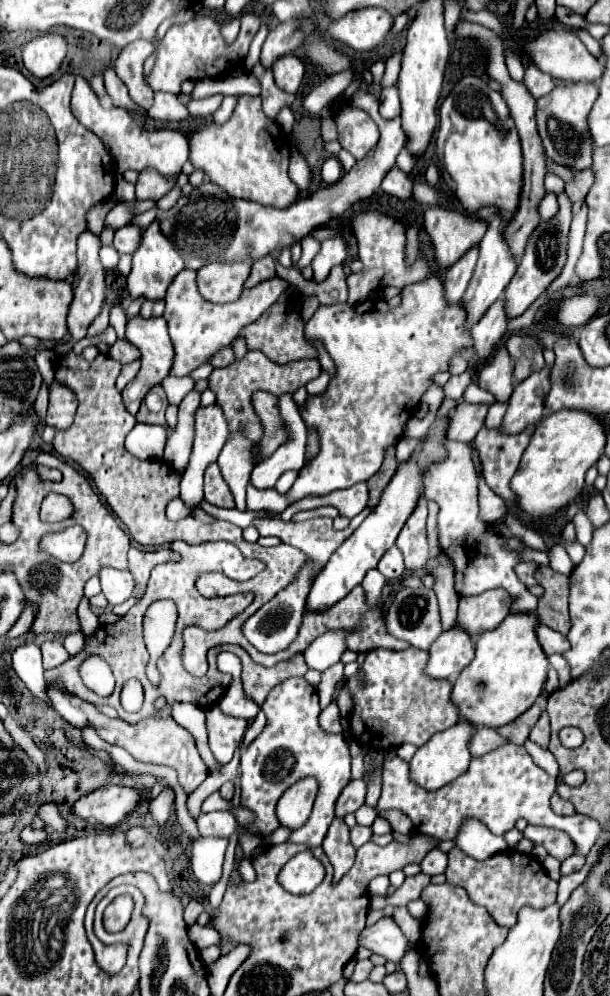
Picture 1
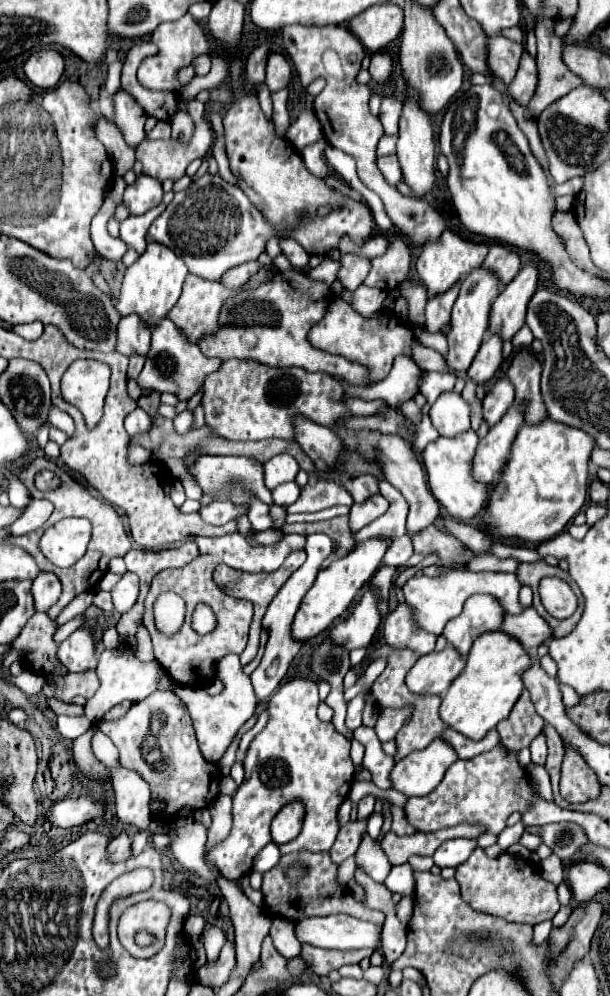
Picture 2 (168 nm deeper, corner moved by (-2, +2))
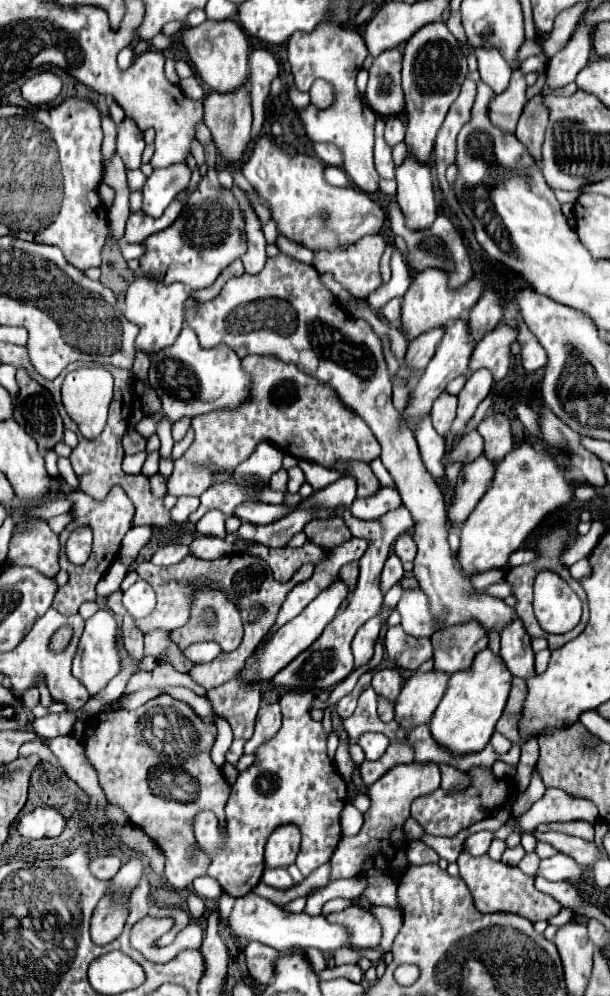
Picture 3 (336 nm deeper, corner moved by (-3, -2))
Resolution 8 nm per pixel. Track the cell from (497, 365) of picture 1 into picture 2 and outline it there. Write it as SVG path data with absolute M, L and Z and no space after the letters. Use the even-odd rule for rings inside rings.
M498 378L490 392L486 394L486 398L482 400L482 414L484 414L484 420L494 426L502 414L512 406L514 402L514 386L508 382L508 378Z

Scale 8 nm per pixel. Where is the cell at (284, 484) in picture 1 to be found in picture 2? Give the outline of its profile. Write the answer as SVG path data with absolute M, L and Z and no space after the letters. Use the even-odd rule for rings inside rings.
M286 482L286 484L282 484L282 486L276 486L274 490L272 490L272 498L274 498L274 502L278 504L278 506L290 506L296 498L298 498L298 494L300 494L300 486L296 484L296 482Z

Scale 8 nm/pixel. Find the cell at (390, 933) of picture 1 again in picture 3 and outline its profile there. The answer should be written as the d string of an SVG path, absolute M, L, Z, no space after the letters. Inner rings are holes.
M255 892L235 900L235 906L233 906L227 922L229 922L229 928L233 930L233 934L237 934L249 942L253 942L253 940L261 942L275 950L289 950L289 948L299 946L299 948L319 948L323 952L331 952L331 950L345 946L349 940L349 934L343 926L331 924L323 916L309 916L305 912L301 912L301 914L287 912L281 906L257 896Z

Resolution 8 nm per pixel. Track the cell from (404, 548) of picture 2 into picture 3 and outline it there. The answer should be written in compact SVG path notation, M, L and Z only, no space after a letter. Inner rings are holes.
M401 534L401 536L395 540L395 554L397 554L403 562L415 560L417 546L415 546L415 542L413 542L413 538L411 538L409 534Z

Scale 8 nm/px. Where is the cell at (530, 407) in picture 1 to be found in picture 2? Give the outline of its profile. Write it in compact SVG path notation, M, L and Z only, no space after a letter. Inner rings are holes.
M526 402L522 404L512 404L510 410L502 416L498 424L490 428L490 432L480 440L476 456L474 456L474 478L484 484L492 484L498 480L512 442L524 424L524 410Z

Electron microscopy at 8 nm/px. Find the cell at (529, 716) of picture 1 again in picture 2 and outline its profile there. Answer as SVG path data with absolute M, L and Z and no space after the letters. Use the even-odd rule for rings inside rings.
M526 690L522 692L522 698L516 702L510 716L496 726L502 744L510 750L528 748L530 742L542 732L542 728L544 720L534 710L534 704L530 702L530 694L526 694Z

